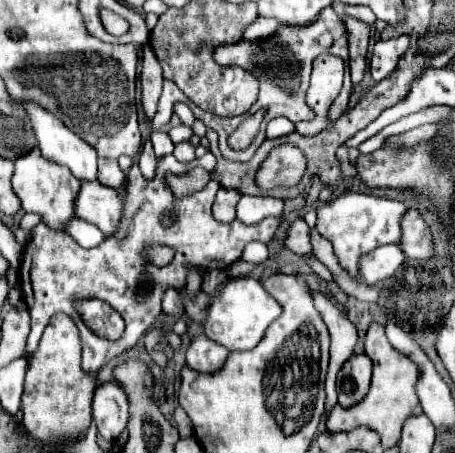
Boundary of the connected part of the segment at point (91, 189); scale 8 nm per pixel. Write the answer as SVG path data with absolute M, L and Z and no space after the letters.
M82 180L74 200L74 216L96 224L104 234L112 234L122 212L122 196L118 190L100 184L98 180Z

